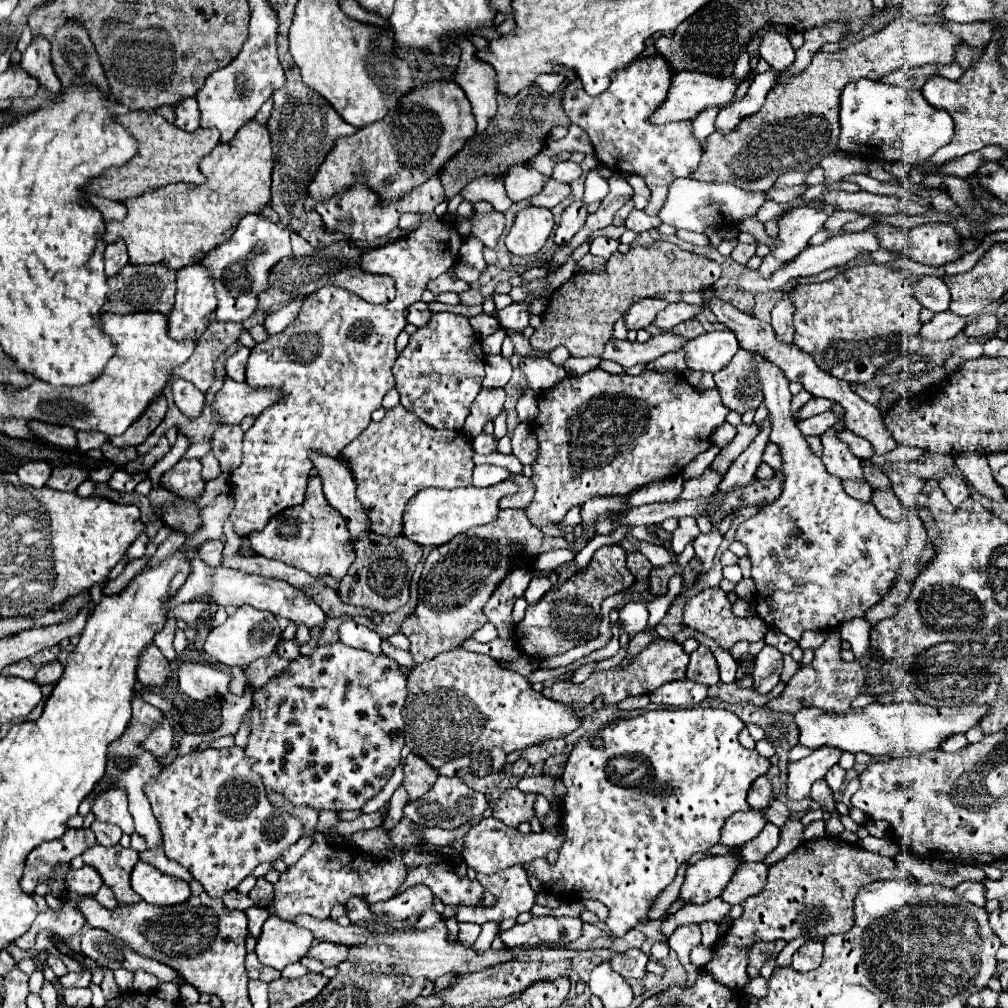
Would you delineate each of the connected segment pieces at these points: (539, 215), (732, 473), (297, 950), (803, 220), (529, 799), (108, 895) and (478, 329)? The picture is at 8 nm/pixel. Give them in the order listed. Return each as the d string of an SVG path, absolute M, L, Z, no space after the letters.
M523 208L517 212L511 230L505 236L505 244L511 254L529 256L539 252L555 228L555 220L549 208Z
M767 418L761 426L761 432L753 438L753 442L747 446L747 450L727 470L727 474L719 486L721 496L725 496L725 492L733 492L733 488L741 488L741 484L749 484L749 480L755 478L755 472L763 462L763 452L769 442L769 432L771 432L771 420Z
M271 914L263 924L255 952L261 964L283 970L285 966L299 962L311 948L311 942L313 934L309 930Z
M825 206L823 210L817 208L795 208L791 212L787 212L781 220L779 220L779 246L773 248L765 258L763 264L759 266L759 272L763 276L769 276L771 272L775 272L781 264L793 260L793 256L797 256L797 252L801 252L803 248L807 248L807 240L819 232L823 228L823 222L827 220L827 216L835 212L833 206Z
M507 788L491 808L493 818L501 820L507 826L519 826L521 822L531 820L533 802L535 802L535 794L523 794L517 788Z
M105 886L99 888L99 892L95 894L95 900L97 900L101 906L109 908L109 910L113 910L113 908L117 906L117 900L115 900L115 896L113 896L113 890L109 890L109 888L105 888Z
M477 314L477 316L469 318L469 322L471 322L471 328L475 330L475 334L479 338L487 338L489 334L493 334L499 328L497 318L493 318L489 314Z

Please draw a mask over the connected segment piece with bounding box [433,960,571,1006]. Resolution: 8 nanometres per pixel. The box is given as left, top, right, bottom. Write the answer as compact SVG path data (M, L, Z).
M511 960L511 962L505 962L505 964L491 966L487 970L481 970L481 972L457 976L457 982L453 986L447 986L439 992L433 992L433 996L443 998L445 1006L469 1006L477 1000L503 998L503 996L509 996L513 992L523 992L535 980L557 980L561 976L571 976L571 962L569 960L559 960L559 962L549 962L549 964Z

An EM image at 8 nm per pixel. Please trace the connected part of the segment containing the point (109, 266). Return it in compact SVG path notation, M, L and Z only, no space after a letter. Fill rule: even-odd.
M115 240L115 242L107 244L107 250L105 250L105 274L115 276L125 264L129 264L125 242Z

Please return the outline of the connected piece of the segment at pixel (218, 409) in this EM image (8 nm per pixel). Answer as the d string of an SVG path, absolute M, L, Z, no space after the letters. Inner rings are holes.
M225 378L211 408L221 424L239 424L245 416L259 416L277 398L275 390L257 390Z

